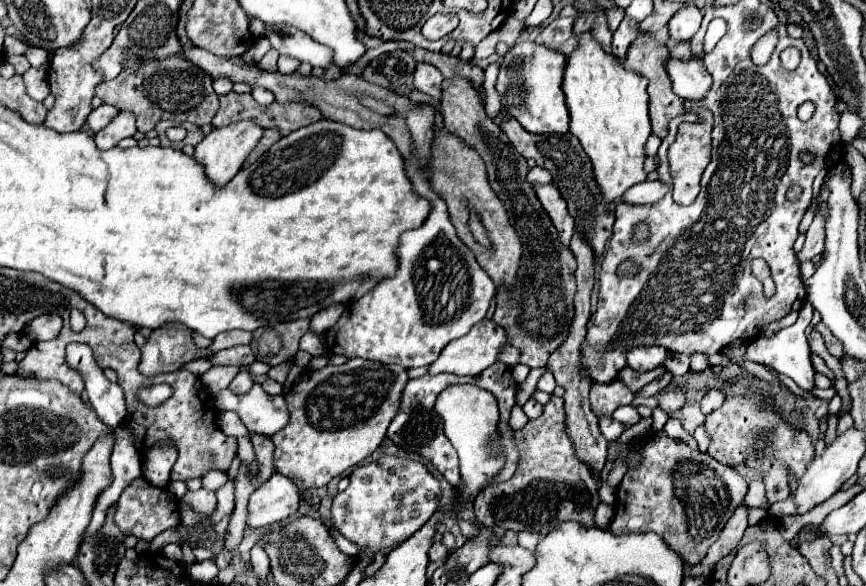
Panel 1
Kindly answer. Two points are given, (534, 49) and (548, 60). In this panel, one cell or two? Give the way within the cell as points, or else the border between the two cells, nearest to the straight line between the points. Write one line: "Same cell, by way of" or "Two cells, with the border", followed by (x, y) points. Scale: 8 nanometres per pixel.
Same cell, by way of (541, 53)

